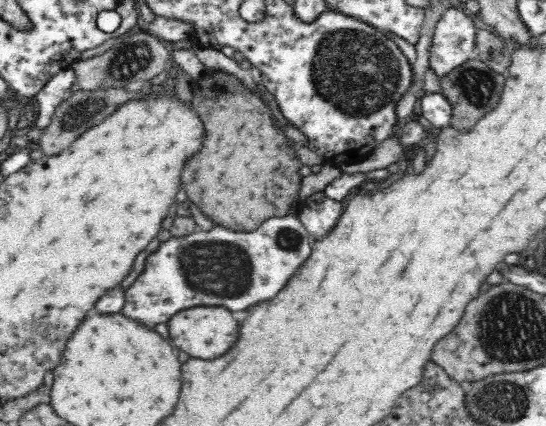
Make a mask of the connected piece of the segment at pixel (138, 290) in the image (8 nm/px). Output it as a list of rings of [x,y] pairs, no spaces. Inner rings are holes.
[[[295,215],[269,217],[252,232],[233,232],[234,229],[213,226],[209,232],[197,230],[189,236],[173,236],[149,254],[145,268],[125,291],[125,305],[122,313],[153,329],[157,324],[165,324],[177,312],[194,307],[225,306],[233,312],[245,310],[253,304],[273,298],[287,280],[299,270],[312,253],[315,240],[305,225]]]

